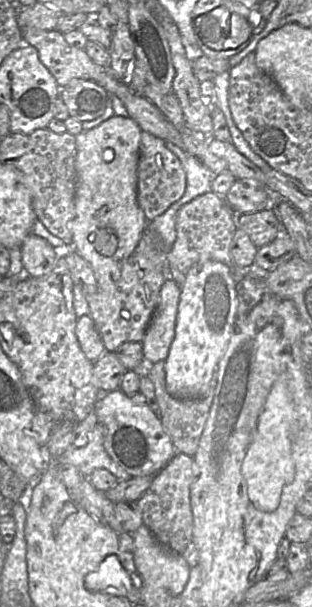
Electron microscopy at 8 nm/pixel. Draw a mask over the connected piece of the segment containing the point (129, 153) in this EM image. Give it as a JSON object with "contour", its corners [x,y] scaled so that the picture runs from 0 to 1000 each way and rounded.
{"contour":[[[362,191],[317,208],[240,224],[244,234],[244,313],[240,349],[228,364],[231,410],[276,428],[304,451],[314,474],[359,481],[385,458],[394,432],[426,418],[474,362],[439,329],[439,278],[452,213],[413,191]]]}

